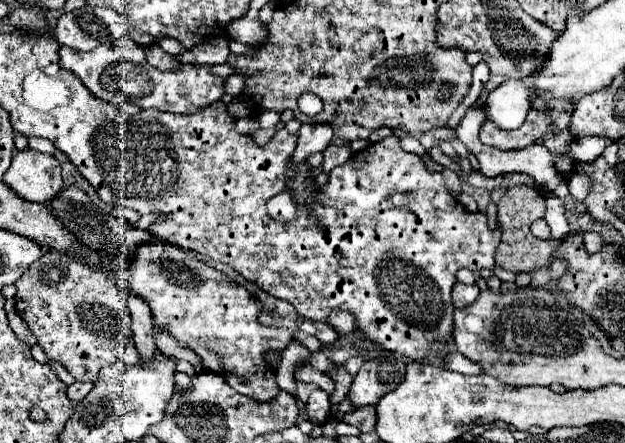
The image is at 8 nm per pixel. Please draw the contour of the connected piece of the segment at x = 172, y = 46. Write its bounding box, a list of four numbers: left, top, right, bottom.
[158,37,184,55]

